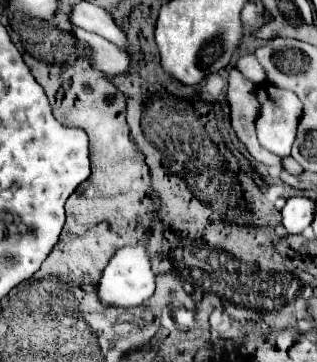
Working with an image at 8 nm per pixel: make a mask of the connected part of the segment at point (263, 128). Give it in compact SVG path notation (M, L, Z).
M263 85L265 95L259 95L261 115L257 119L259 143L275 155L289 157L295 139L297 119L301 117L301 101L291 91Z

